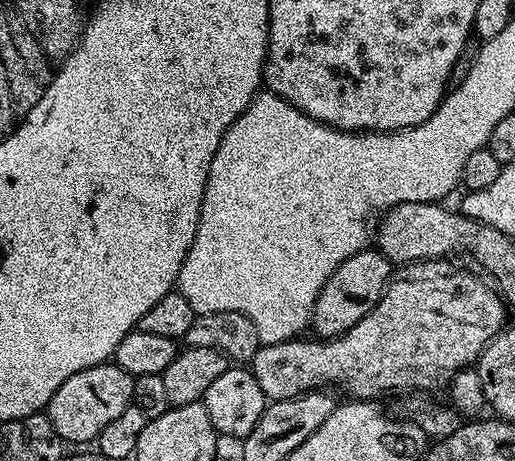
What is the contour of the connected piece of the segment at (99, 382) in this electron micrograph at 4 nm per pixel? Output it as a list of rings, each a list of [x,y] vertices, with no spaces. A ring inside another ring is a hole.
[[[114,362],[99,363],[81,373],[73,373],[57,393],[47,403],[45,414],[51,420],[53,429],[60,439],[71,443],[87,443],[98,440],[101,429],[109,425],[133,403],[133,385],[135,380],[125,369],[115,366]]]

